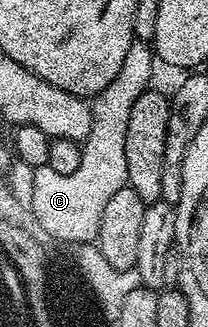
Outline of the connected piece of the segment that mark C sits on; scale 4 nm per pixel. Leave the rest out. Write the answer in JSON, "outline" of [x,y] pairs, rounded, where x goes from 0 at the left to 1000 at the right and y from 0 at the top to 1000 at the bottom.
{"outline":[[[635,125],[620,159],[582,190],[582,217],[563,217],[563,242],[433,300],[438,398],[389,437],[394,505],[380,508],[380,526],[346,541],[269,538],[240,523],[144,532],[163,685],[192,703],[245,709],[269,740],[462,734],[471,679],[505,648],[505,621],[524,621],[529,602],[611,563],[601,401],[620,376],[620,339],[639,339],[639,315],[659,315],[673,291],[731,269],[726,232],[745,223],[745,199],[755,177],[731,141],[702,125]]]}

